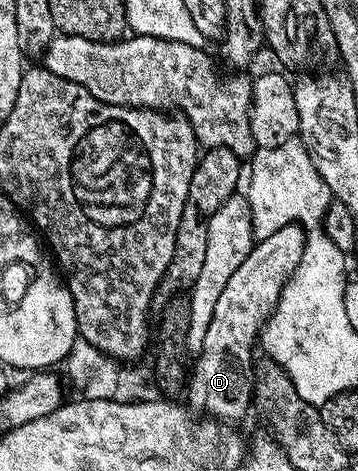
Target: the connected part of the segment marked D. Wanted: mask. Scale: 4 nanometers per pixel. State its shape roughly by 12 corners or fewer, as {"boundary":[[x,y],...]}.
{"boundary":[[281,228],[229,276],[185,382],[220,423],[253,406],[263,325],[303,255]]}

